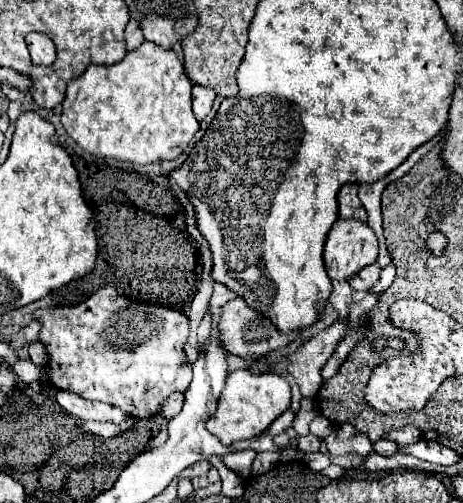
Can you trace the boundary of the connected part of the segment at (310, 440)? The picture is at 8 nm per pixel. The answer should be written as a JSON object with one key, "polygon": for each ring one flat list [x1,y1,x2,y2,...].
{"polygon":[[308,434,308,436,300,438,300,442,298,442,298,448,300,448,304,454,312,454,312,452,318,452,318,448,320,448,320,440,318,440,316,436]]}

